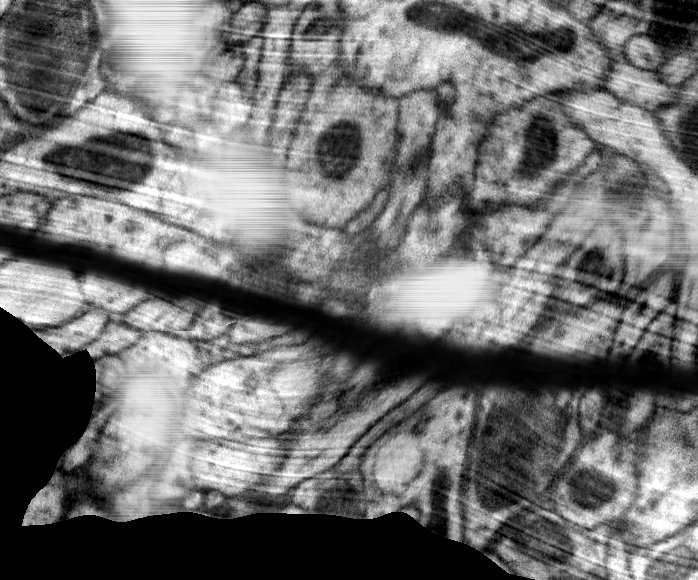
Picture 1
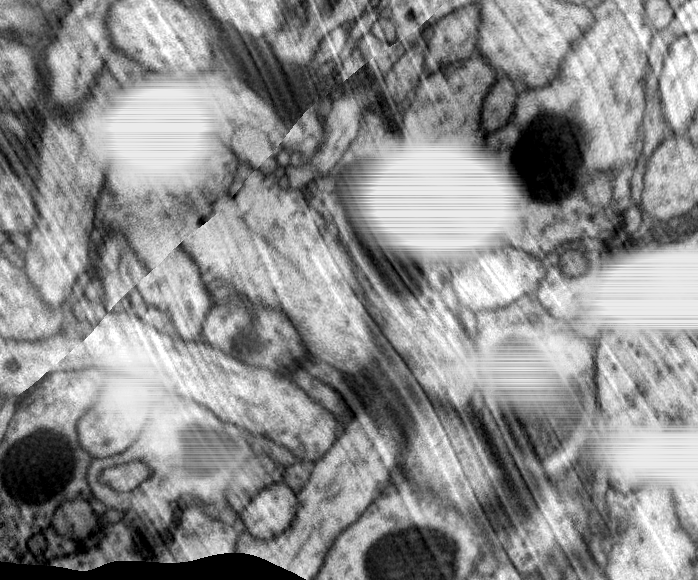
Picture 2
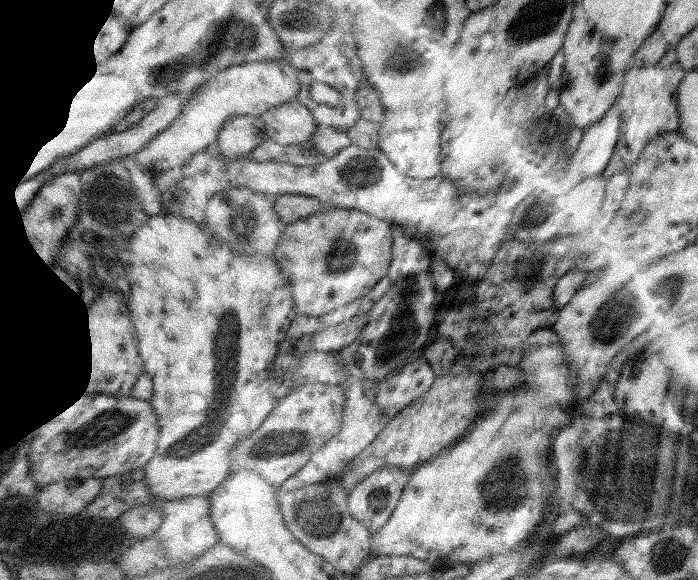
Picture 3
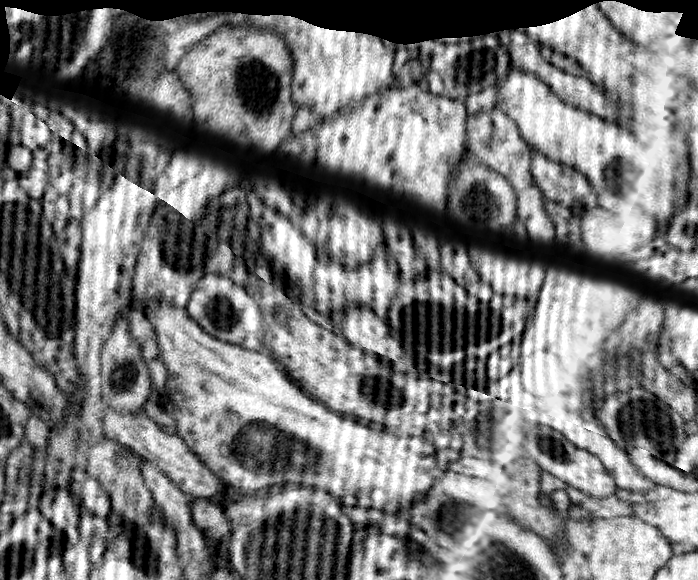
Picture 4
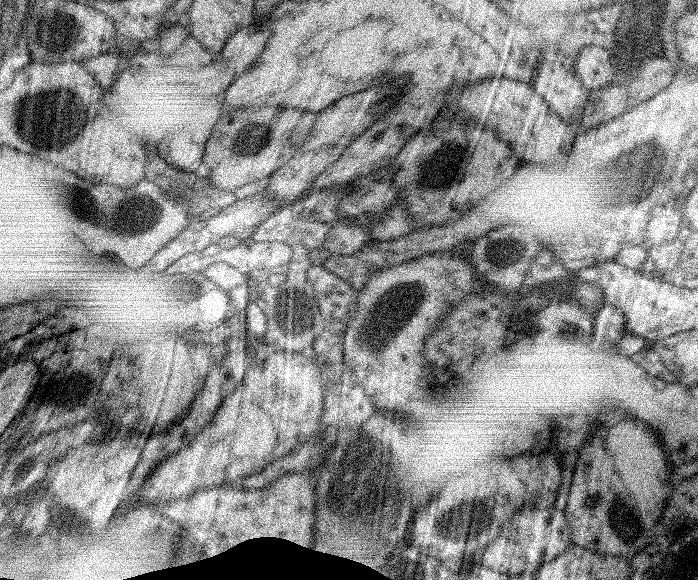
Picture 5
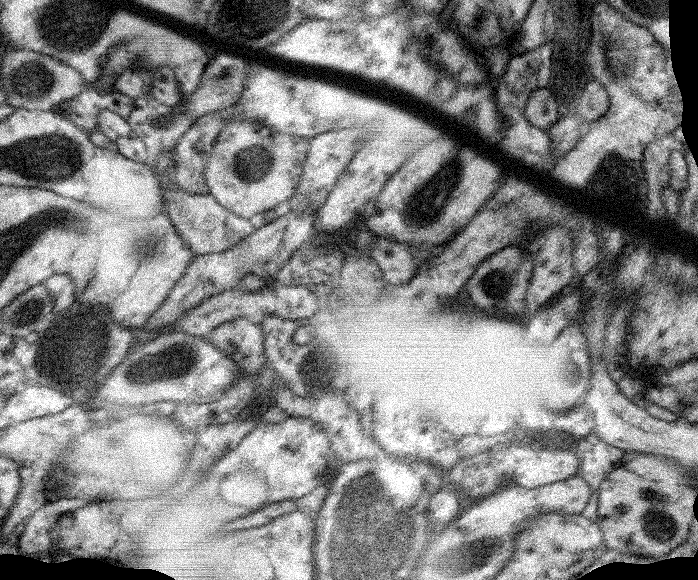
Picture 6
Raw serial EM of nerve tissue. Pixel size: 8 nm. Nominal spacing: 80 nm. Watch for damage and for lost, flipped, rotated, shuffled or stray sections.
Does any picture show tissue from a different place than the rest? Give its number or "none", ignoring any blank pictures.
2

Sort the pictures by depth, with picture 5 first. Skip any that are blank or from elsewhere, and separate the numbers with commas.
5, 6, 1, 3, 4

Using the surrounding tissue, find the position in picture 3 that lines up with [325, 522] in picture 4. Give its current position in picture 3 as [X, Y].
[593, 440]

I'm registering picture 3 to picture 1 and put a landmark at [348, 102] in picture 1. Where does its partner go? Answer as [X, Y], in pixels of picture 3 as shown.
[307, 265]

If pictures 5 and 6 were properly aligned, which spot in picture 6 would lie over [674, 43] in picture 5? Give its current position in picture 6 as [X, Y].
[599, 67]

